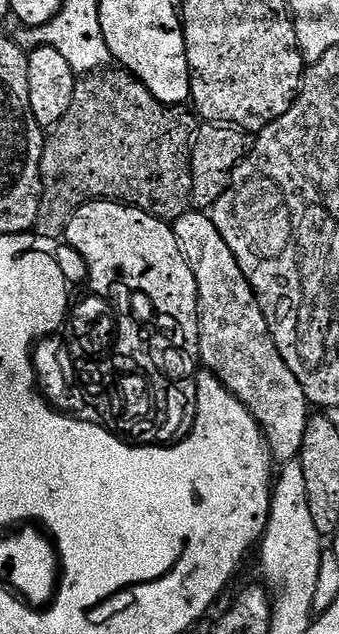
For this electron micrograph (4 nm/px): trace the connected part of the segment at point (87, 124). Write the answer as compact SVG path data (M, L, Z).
M107 68L99 70L97 74L85 75L75 84L75 95L72 96L71 107L65 113L64 118L53 126L53 129L45 135L42 147L42 159L40 160L40 172L42 173L42 203L38 213L36 233L39 238L53 240L61 239L66 232L66 226L72 220L74 213L89 202L120 202L124 206L137 206L138 209L156 216L162 222L171 224L184 216L191 209L192 203L192 176L190 175L190 152L192 143L196 137L196 118L186 106L165 106L144 84L140 84L134 77L121 68Z

